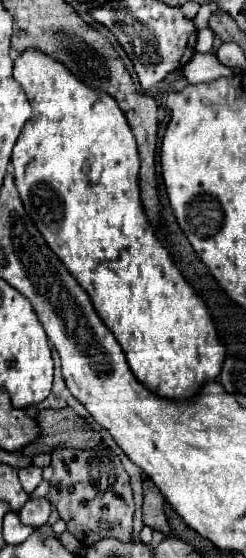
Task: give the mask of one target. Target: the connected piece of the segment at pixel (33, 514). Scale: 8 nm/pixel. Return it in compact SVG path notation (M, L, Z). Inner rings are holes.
M38 498L38 500L28 500L22 510L18 512L22 524L26 526L32 526L32 528L40 528L48 522L48 516L50 516L50 502L46 498Z

